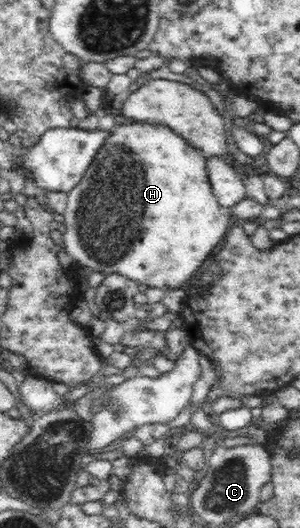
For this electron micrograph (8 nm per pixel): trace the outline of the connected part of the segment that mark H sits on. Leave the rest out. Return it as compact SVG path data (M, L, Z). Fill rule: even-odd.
M119 121L118 125L113 129L114 135L100 149L100 153L96 155L96 159L92 161L92 165L88 167L86 175L82 177L80 183L73 187L67 193L66 211L64 211L66 232L63 234L63 247L70 257L72 257L77 267L86 267L96 273L105 275L120 274L129 281L136 282L143 289L156 289L165 293L166 300L176 301L182 299L182 294L192 287L192 283L200 277L202 269L206 267L206 263L214 258L212 255L223 245L226 235L231 227L228 227L228 211L221 206L212 193L211 186L208 181L208 172L205 163L208 159L201 151L190 147L183 139L177 137L165 127L156 125L138 126L128 122Z

